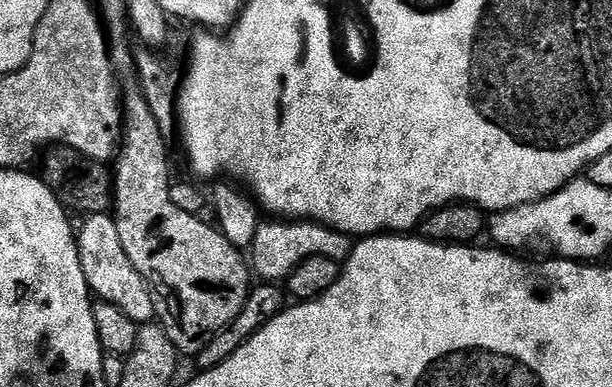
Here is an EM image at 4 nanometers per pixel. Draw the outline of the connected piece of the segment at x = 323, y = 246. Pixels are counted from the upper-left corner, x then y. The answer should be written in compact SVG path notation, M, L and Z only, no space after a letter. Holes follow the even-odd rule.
M268 220L256 230L250 247L250 266L257 279L268 284L285 281L307 259L326 256L335 262L344 263L352 254L354 245L349 235L338 233L319 223L303 220ZM272 221L272 222L268 222Z

